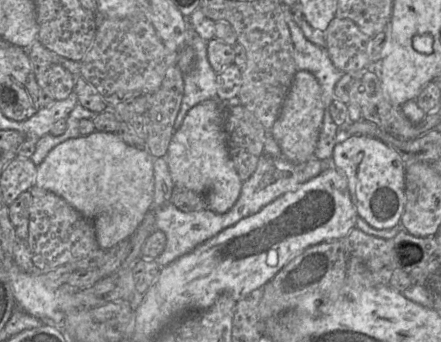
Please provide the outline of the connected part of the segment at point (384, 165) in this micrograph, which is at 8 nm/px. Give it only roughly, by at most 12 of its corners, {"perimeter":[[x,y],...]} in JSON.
{"perimeter":[[351,135],[331,160],[360,218],[400,224],[406,165],[374,137]]}

